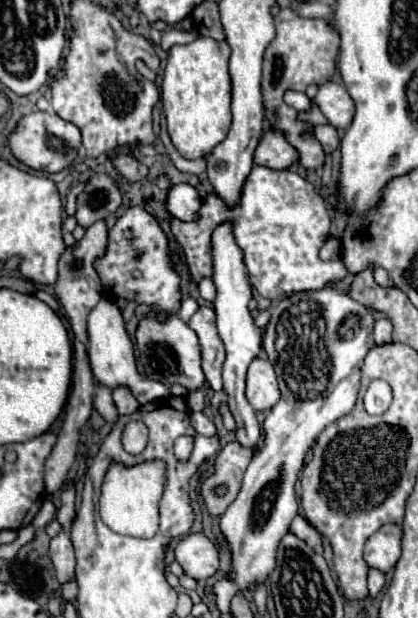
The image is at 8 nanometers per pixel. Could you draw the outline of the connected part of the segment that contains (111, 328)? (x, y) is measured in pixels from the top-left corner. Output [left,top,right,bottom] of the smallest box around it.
[87,297,169,405]

